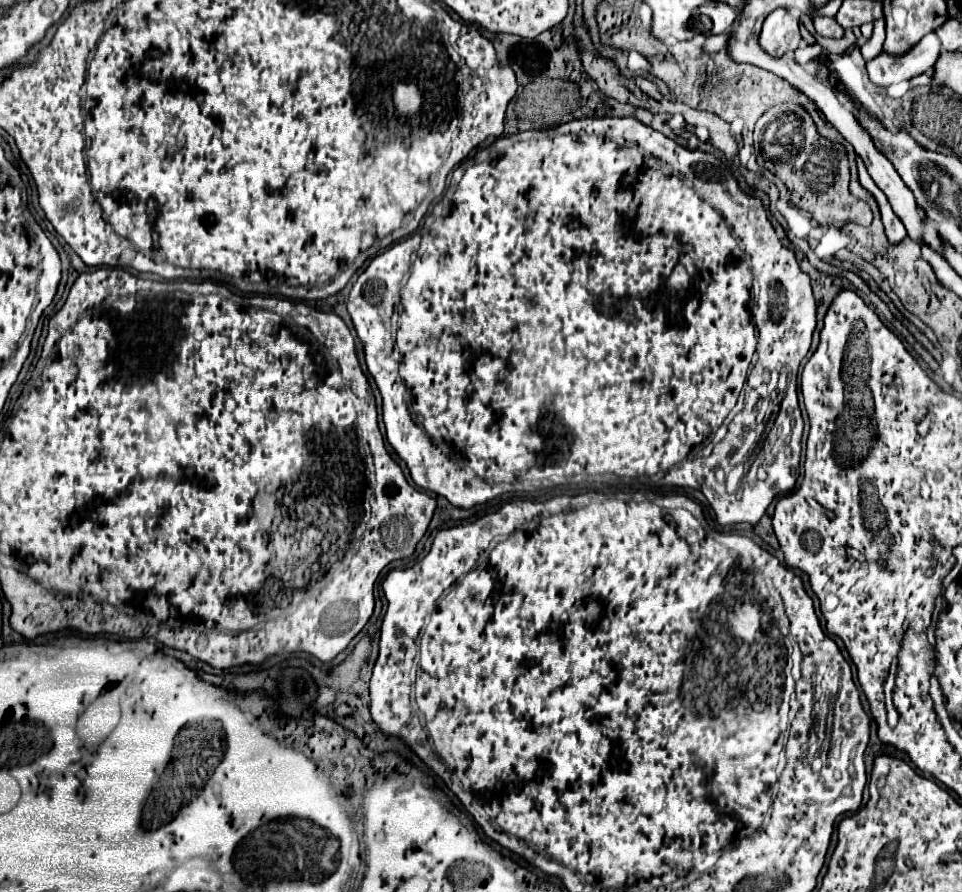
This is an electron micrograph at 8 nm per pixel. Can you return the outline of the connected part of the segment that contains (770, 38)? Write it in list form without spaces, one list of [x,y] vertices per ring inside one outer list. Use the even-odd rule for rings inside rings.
[[[775,9],[765,19],[759,43],[769,55],[781,57],[787,51],[795,51],[799,47],[799,41],[801,41],[799,19],[791,17],[787,9]]]

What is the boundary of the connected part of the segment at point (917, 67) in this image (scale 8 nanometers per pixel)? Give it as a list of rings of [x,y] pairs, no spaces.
[[[935,33],[923,37],[907,55],[893,59],[885,51],[867,63],[869,79],[879,87],[889,87],[893,83],[901,83],[913,79],[935,67],[935,59],[939,59],[941,41]]]

